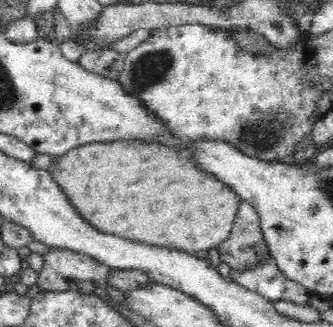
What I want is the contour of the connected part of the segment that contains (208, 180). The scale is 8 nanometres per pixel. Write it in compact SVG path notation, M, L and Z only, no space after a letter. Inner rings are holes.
M120 138L81 145L62 156L56 156L54 170L50 172L80 213L100 231L193 255L198 251L217 249L230 238L243 202L240 194L227 181L202 167L198 157L199 153L188 147L180 149L164 146L157 141Z

